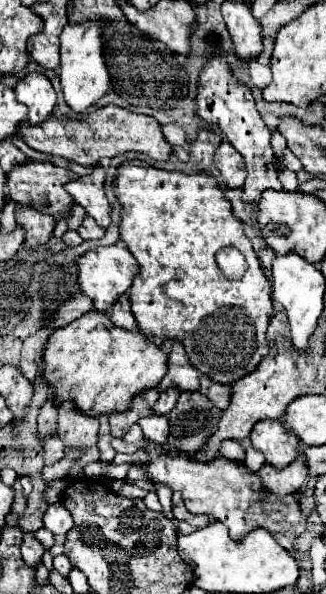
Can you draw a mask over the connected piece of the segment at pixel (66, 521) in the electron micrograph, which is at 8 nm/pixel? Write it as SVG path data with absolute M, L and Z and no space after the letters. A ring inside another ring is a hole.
M61 501L49 505L49 509L43 515L43 525L53 533L53 535L65 535L73 527L71 513L61 505Z

